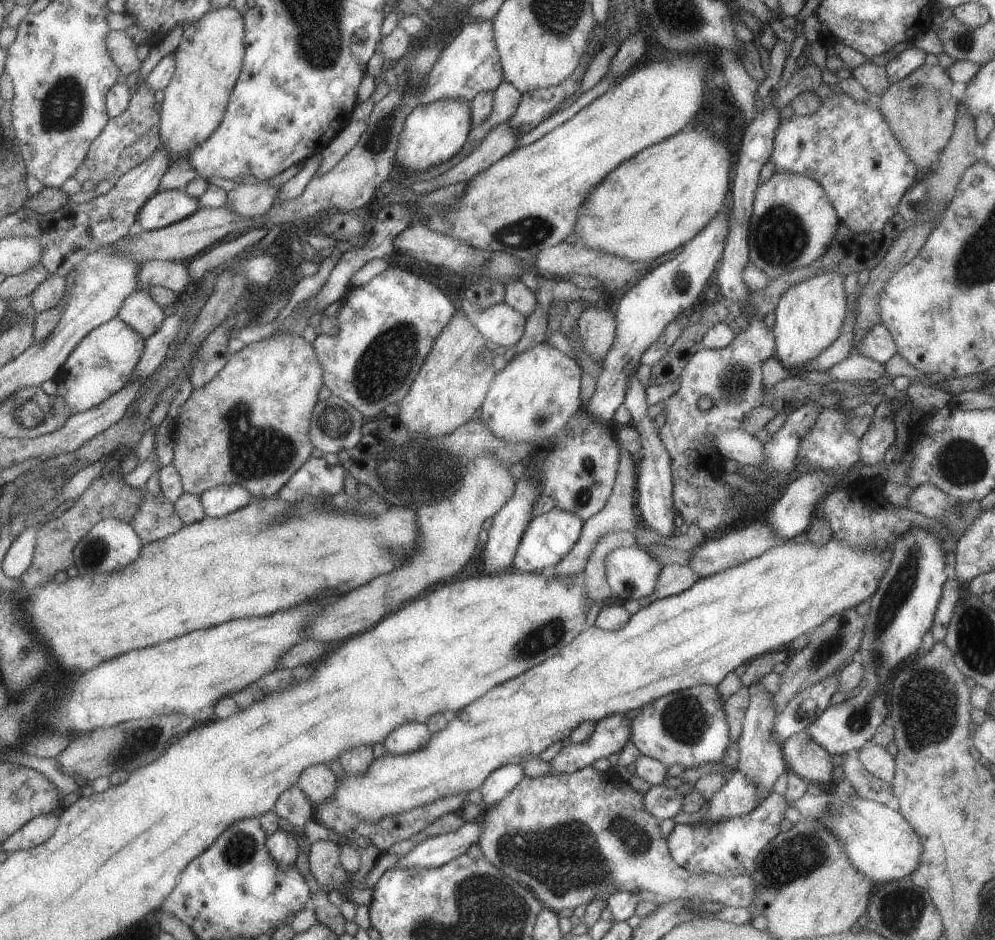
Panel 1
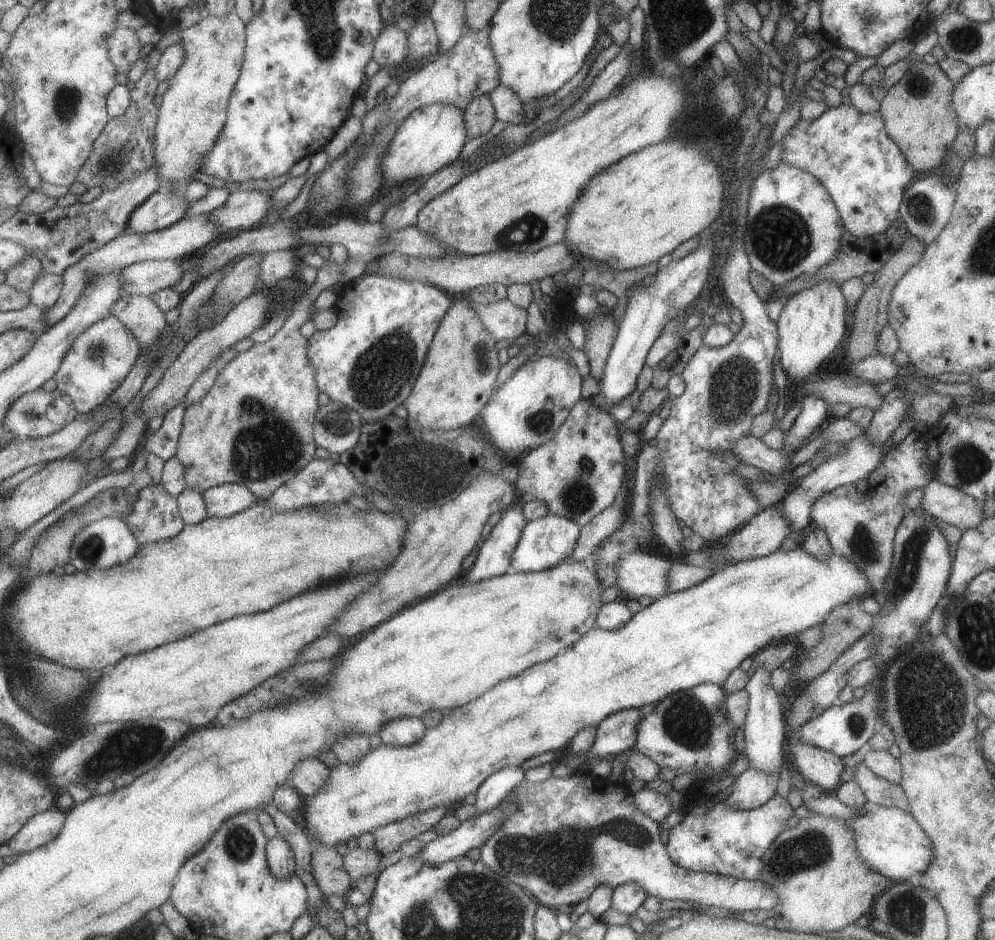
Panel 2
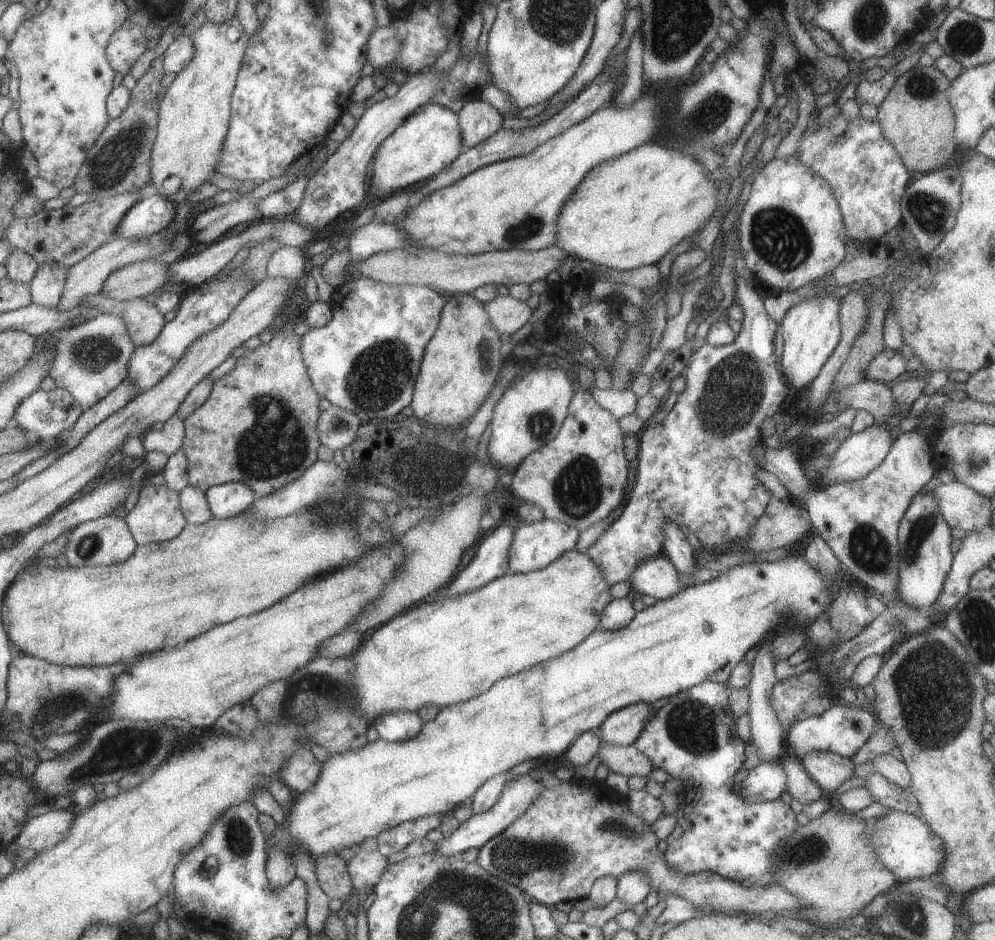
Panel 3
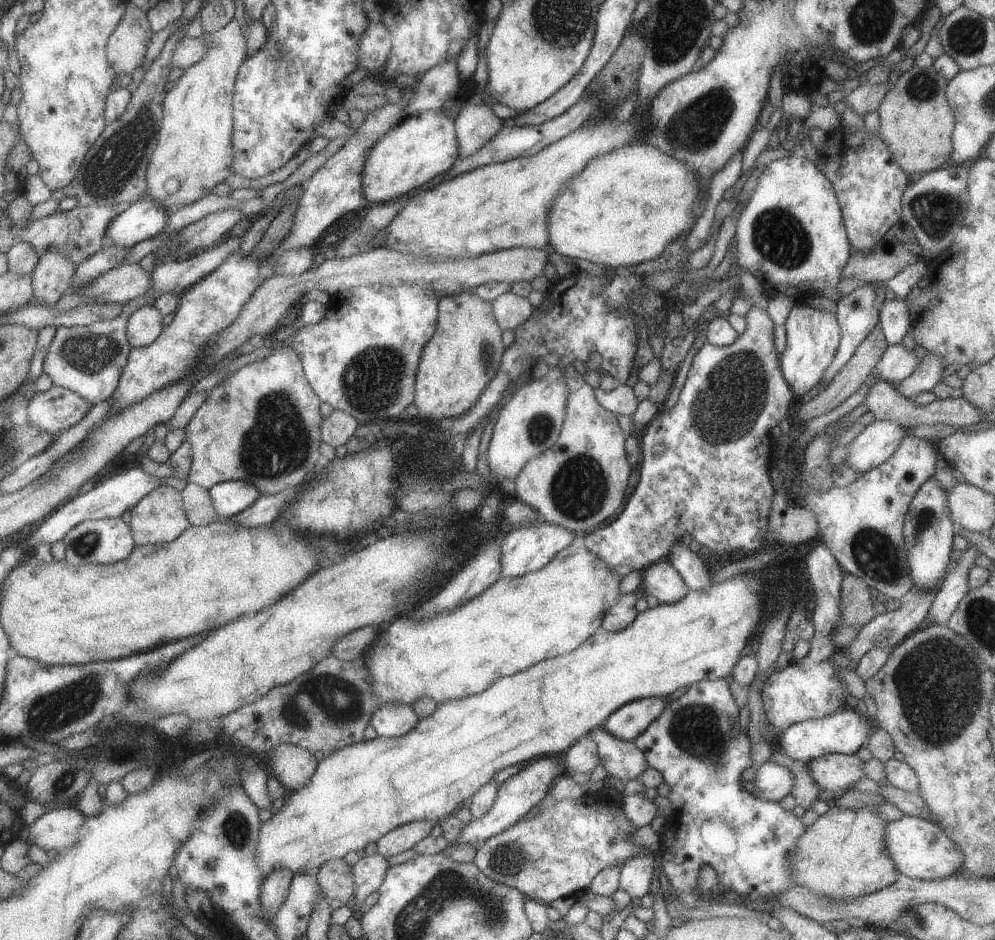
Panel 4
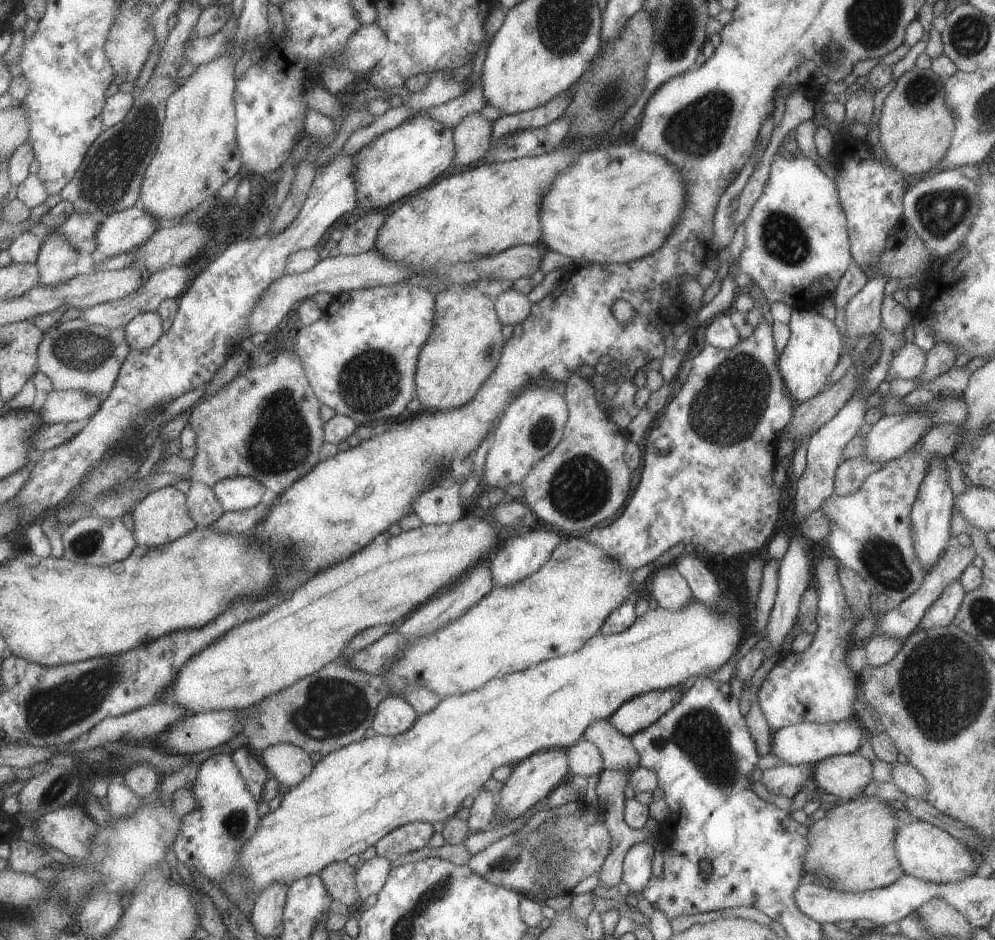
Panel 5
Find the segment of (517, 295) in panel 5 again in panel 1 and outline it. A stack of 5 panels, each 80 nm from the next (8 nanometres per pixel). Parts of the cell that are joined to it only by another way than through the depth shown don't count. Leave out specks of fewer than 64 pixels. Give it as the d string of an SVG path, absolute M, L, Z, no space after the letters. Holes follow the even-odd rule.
M465 302L463 310L466 317L489 342L514 347L523 334L526 318L505 302L485 308Z

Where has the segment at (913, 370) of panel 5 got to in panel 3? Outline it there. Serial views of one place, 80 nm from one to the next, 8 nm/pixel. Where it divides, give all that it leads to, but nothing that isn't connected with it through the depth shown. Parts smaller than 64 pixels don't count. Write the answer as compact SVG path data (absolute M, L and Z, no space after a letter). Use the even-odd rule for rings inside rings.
M884 348L866 368L866 378L882 383L893 382L903 372L910 371L914 363L907 360L898 350Z

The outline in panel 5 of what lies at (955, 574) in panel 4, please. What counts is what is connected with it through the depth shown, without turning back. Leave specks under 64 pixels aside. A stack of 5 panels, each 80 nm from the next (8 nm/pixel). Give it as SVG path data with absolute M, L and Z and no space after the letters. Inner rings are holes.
M959 579L954 580L925 609L923 616L920 618L918 629L925 630L949 625L960 607L964 594Z

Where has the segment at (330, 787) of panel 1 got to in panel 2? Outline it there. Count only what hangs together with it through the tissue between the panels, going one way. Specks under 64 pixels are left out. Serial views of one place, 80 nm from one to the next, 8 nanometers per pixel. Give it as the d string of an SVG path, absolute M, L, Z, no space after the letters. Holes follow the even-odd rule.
M316 756L307 757L292 768L286 783L297 790L302 798L307 798L323 786L325 778L328 778L328 772L329 768Z

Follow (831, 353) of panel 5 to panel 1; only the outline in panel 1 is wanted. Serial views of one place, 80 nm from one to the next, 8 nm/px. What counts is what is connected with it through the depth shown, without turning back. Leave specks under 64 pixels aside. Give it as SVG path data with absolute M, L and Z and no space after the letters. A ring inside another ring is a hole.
M821 273L790 286L774 308L774 357L790 373L797 374L806 362L815 358L840 335L847 311L847 297L843 292L843 275Z

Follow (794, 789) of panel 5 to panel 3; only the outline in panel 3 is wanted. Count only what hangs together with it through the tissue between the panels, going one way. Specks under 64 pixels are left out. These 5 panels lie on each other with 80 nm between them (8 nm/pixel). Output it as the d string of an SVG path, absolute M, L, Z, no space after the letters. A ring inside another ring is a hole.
M778 761L761 762L740 783L742 799L754 803L776 802L786 790L786 774Z

